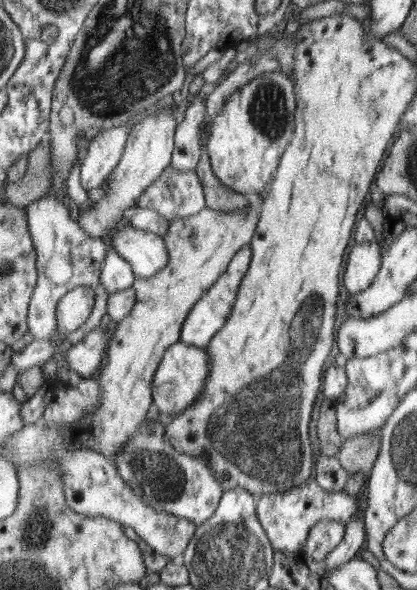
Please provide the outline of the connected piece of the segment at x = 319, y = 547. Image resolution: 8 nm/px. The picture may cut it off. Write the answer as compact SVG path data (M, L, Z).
M322 521L310 530L303 552L316 561L324 561L326 556L335 550L346 534L346 523Z

